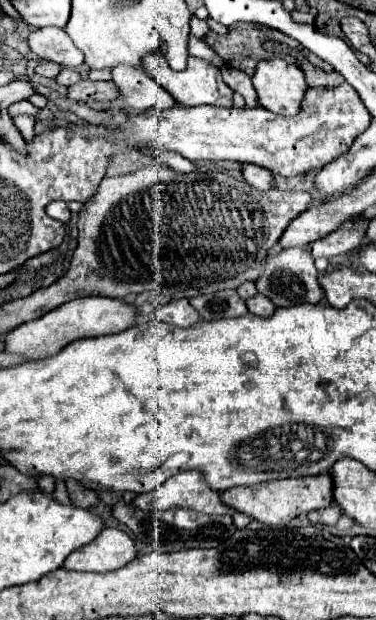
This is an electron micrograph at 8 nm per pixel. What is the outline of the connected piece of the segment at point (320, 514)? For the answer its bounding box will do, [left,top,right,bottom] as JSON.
[308,505,342,525]

